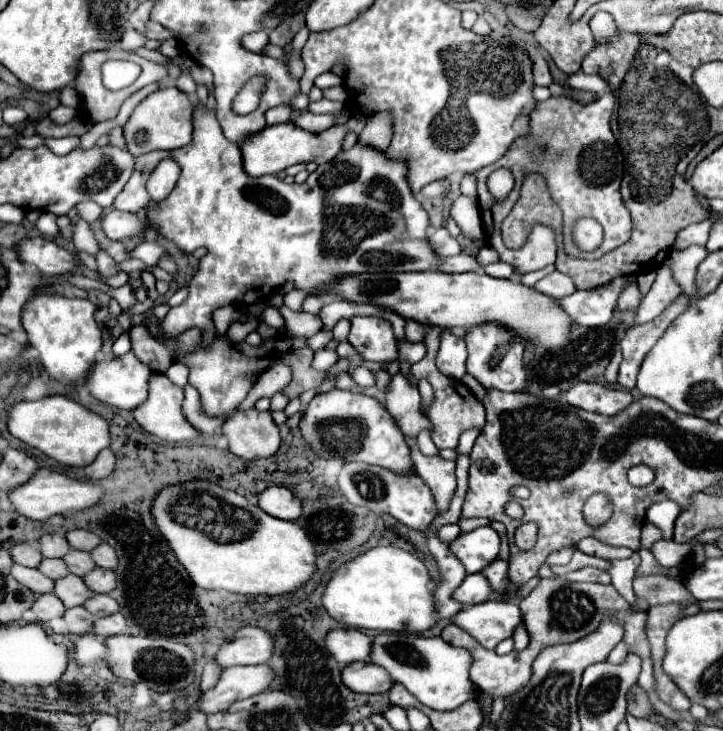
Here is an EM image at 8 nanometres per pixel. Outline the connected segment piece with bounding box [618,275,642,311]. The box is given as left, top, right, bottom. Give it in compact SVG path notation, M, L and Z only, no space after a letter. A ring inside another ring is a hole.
M629 275L626 291L618 299L618 309L620 311L634 311L640 305L640 301L642 301L642 293L638 291L638 287L632 281L632 275Z

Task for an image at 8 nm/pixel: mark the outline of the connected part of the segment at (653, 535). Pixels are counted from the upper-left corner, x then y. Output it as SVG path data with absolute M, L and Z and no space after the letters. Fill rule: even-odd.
M646 521L644 527L642 527L642 547L650 551L650 547L652 547L656 541L660 541L660 537L662 537L662 535L660 535L660 529Z

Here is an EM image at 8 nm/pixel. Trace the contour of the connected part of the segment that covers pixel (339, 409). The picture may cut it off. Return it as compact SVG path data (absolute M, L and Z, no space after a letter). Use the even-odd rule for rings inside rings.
M332 389L330 393L316 395L300 421L302 435L308 439L318 457L342 455L346 461L362 461L384 467L398 475L412 475L414 463L404 433L390 417L390 413L376 399L354 391Z

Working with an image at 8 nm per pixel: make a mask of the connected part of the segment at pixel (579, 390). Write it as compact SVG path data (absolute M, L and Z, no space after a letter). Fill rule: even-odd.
M576 383L564 393L564 401L600 415L616 415L636 397L626 389L608 389L598 383Z

